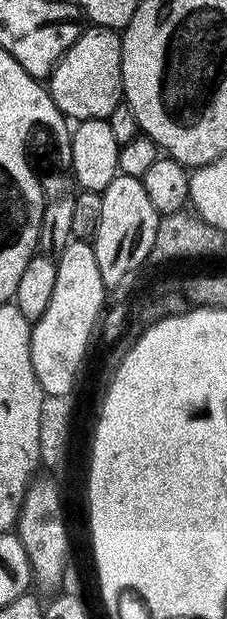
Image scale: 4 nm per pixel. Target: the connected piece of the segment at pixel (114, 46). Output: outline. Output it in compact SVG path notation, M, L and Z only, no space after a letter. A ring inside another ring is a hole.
M88 25L55 66L49 79L49 93L57 109L68 119L110 119L123 98L122 37L104 26Z

